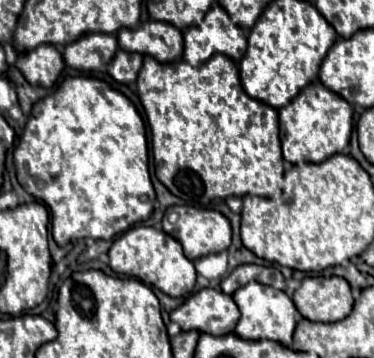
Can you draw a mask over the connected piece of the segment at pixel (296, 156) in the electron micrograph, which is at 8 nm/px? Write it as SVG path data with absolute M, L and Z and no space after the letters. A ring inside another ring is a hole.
M313 82L301 94L279 110L279 136L283 158L291 164L313 162L319 164L333 154L341 154L349 144L353 130L353 108L321 82Z

